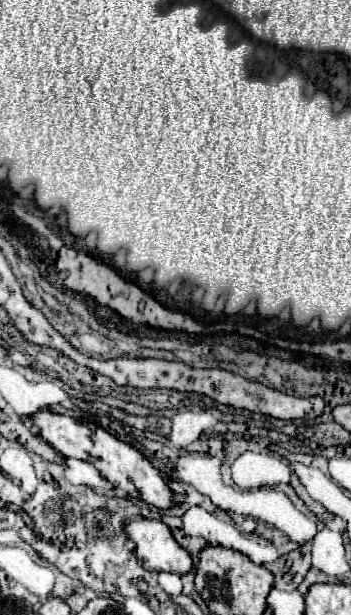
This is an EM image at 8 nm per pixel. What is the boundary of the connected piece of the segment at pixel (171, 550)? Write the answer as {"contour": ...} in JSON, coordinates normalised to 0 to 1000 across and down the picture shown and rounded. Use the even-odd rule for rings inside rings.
{"contour":[[[379,844],[356,854],[356,867],[385,883],[385,902],[413,925],[510,935],[544,928],[544,902],[493,876],[464,847]]]}

